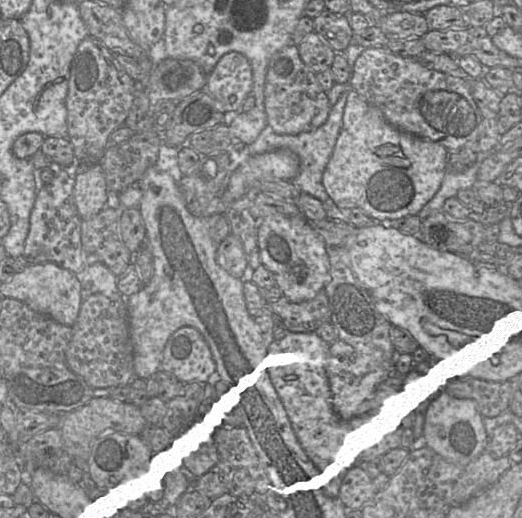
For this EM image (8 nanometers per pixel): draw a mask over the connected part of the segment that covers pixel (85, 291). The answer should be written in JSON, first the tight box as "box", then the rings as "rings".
{"box":[76,263,124,302],"rings":[[[101,263],[87,266],[76,278],[81,284],[82,302],[97,293],[112,300],[124,298],[118,289],[118,277]]]}

